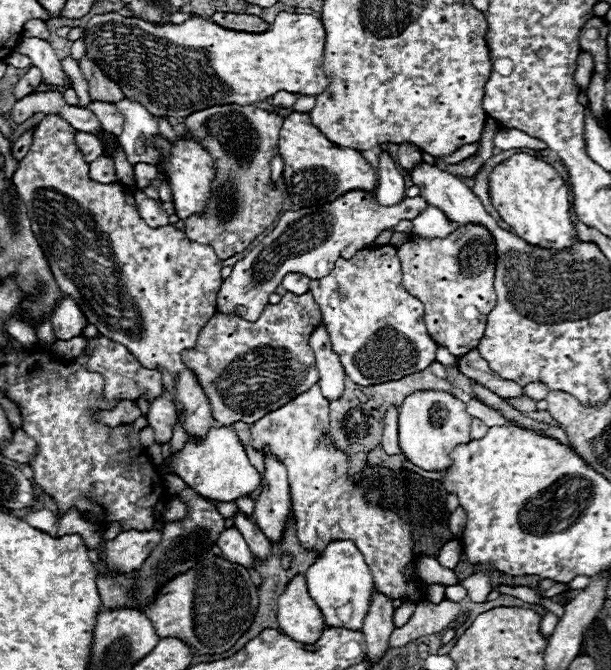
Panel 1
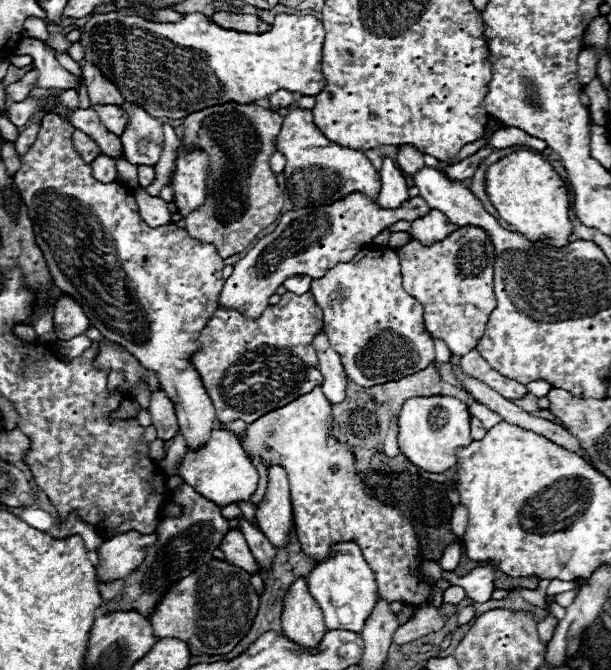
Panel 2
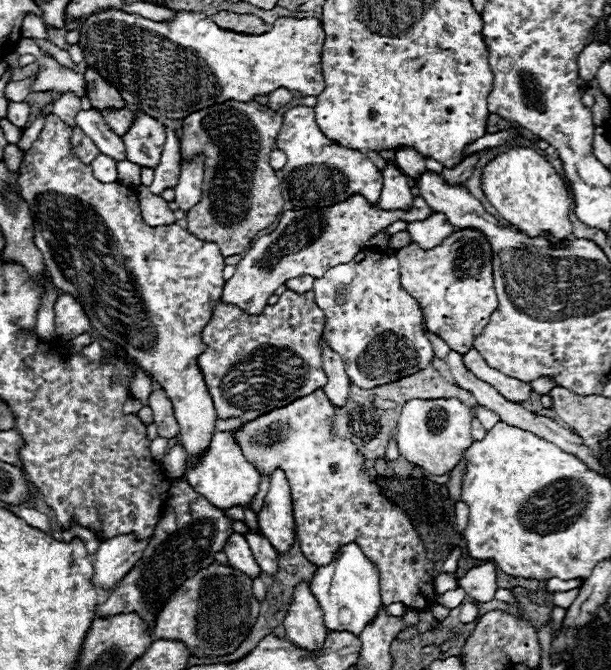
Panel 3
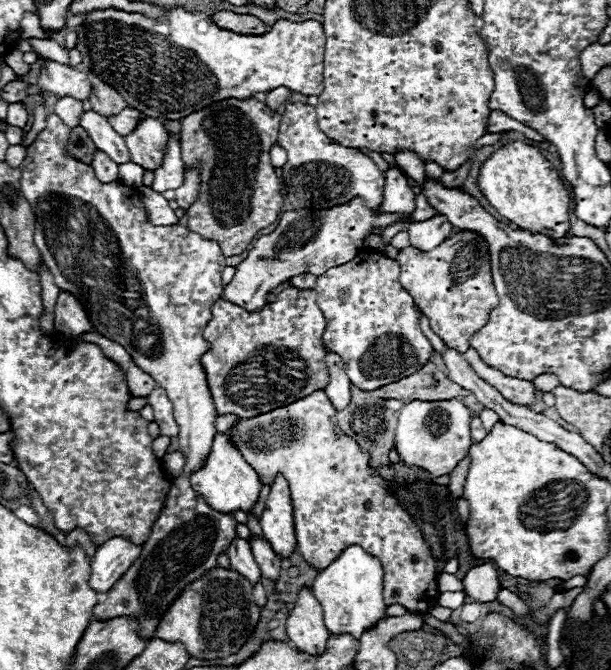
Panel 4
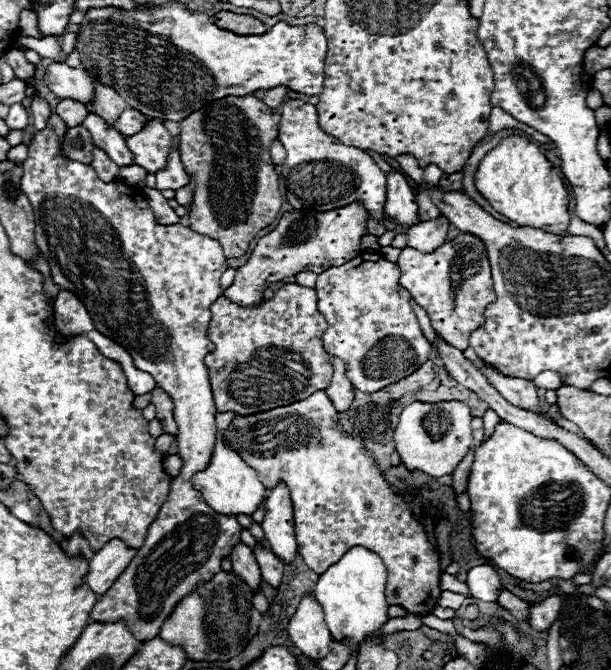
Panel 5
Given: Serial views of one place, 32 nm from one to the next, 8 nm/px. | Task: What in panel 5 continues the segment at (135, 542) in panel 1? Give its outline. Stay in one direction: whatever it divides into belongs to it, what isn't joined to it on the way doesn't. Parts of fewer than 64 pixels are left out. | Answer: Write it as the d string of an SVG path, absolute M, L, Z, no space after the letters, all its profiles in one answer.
M120 538L106 542L90 560L90 572L84 582L96 594L104 594L114 584L114 580L118 580L118 576L128 568L136 554L138 550L130 548Z

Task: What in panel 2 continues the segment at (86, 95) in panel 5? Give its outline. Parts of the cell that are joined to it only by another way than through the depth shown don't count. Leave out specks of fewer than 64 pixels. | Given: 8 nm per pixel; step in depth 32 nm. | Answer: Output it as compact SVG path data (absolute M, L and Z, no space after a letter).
M22 38L14 50L16 54L28 54L32 56L32 64L38 68L38 88L60 88L60 90L76 90L76 78L66 72L58 60L54 50L36 38Z

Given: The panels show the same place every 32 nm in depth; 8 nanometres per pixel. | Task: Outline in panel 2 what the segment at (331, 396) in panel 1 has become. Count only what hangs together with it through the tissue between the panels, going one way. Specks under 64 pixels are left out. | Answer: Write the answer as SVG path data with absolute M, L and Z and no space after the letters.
M320 330L314 336L312 346L318 354L318 370L324 378L324 382L320 386L324 396L330 402L342 402L346 396L346 372L344 372L344 366L340 362L340 356L332 350L324 330Z

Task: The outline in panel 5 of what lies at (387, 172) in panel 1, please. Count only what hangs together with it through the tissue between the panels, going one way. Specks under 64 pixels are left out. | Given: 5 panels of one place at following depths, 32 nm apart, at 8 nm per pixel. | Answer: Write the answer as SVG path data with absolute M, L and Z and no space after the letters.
M388 172L386 176L386 202L384 212L396 218L396 224L412 226L420 220L416 218L416 196L400 172Z

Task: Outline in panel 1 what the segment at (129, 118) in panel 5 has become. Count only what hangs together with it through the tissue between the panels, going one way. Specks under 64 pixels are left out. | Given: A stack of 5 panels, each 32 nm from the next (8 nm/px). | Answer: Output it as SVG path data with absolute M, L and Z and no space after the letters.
M90 102L86 108L96 114L96 118L100 120L104 130L120 136L120 132L122 132L122 116L118 114L114 104L110 104L110 102Z

